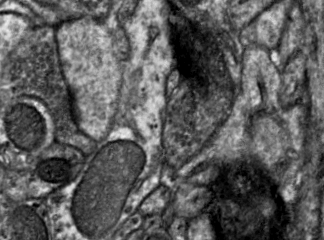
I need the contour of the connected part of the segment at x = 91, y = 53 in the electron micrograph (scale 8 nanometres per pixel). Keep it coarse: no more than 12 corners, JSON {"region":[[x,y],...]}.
{"region":[[83,16],[55,37],[77,127],[112,127],[122,62],[104,21]]}

